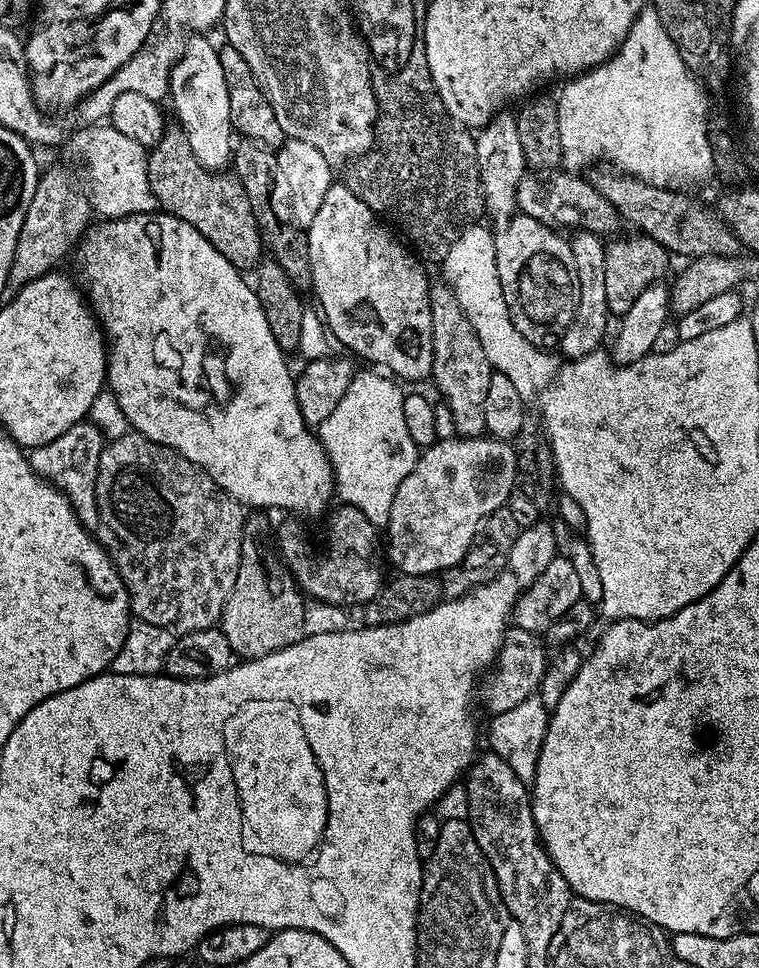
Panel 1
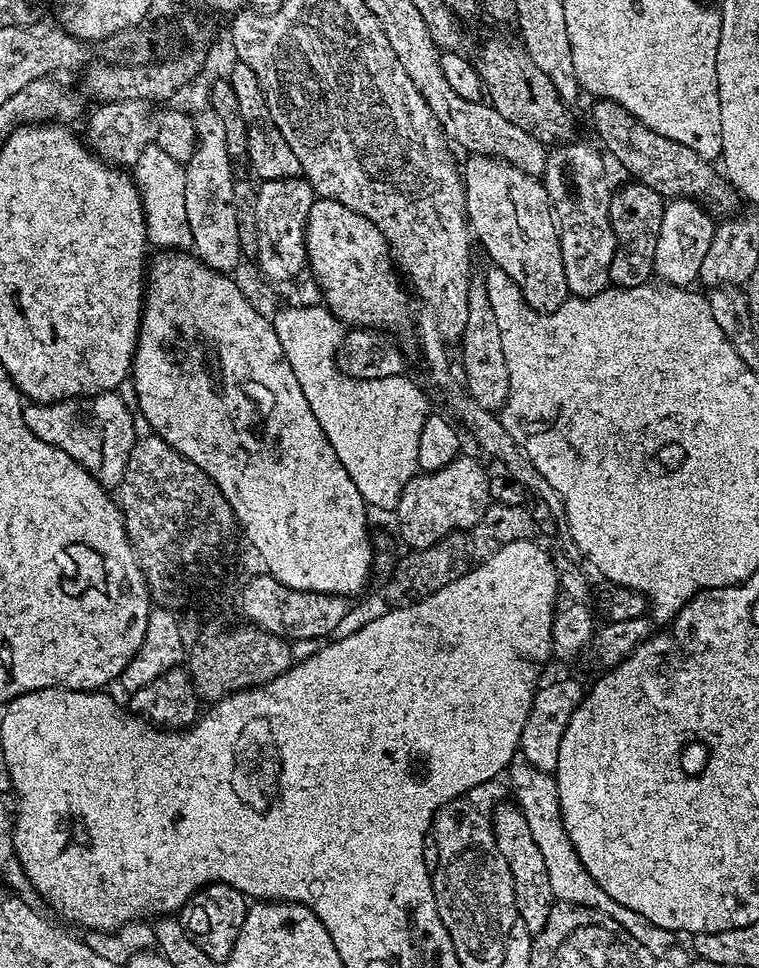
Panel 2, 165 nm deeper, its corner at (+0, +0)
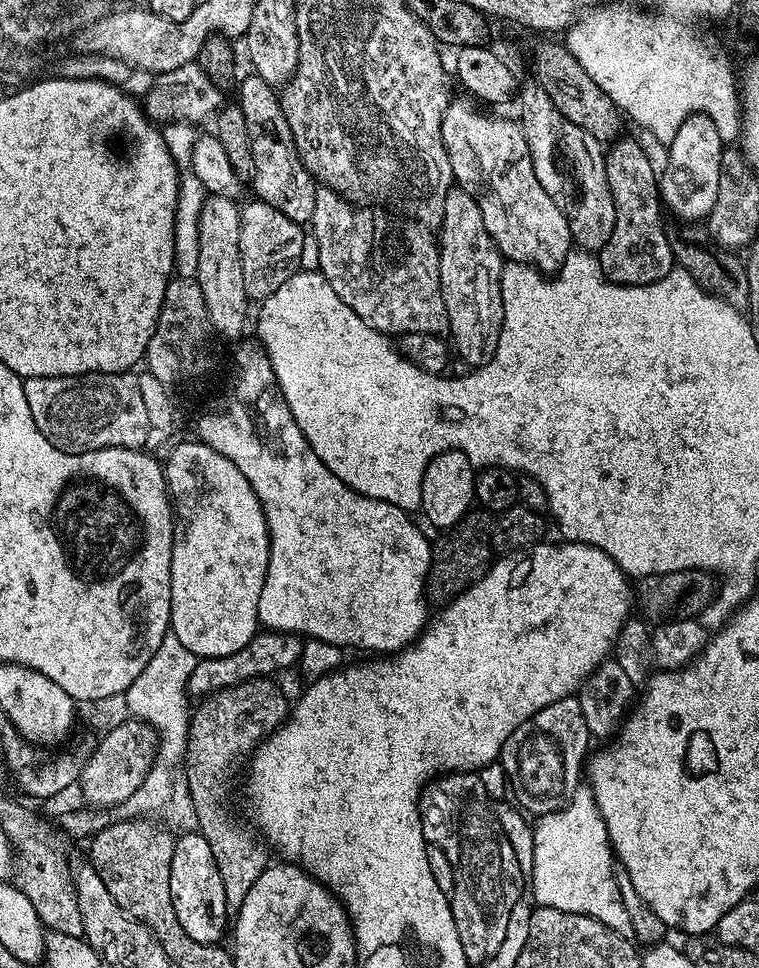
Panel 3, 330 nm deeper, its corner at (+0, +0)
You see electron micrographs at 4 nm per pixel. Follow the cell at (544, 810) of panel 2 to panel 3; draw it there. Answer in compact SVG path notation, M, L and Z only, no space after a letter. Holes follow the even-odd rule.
M576 788L568 804L539 817L533 827L533 838L534 864L530 888L532 884L531 899L539 907L589 916L619 936L628 938L633 935L630 917L616 885L612 843L608 840L606 822L594 802L591 788Z

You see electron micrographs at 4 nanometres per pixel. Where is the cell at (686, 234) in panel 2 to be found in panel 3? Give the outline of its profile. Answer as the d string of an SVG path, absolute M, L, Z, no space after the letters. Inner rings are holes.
M691 116L682 122L678 134L667 145L668 165L659 173L658 187L665 209L668 208L680 222L704 222L714 210L718 199L718 178L720 163L726 142L718 134L714 122L708 116Z

